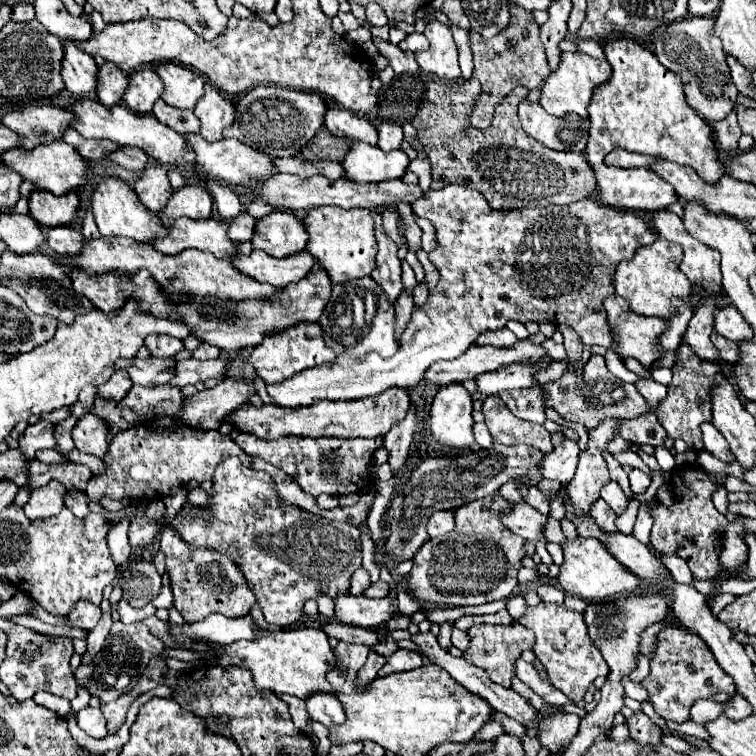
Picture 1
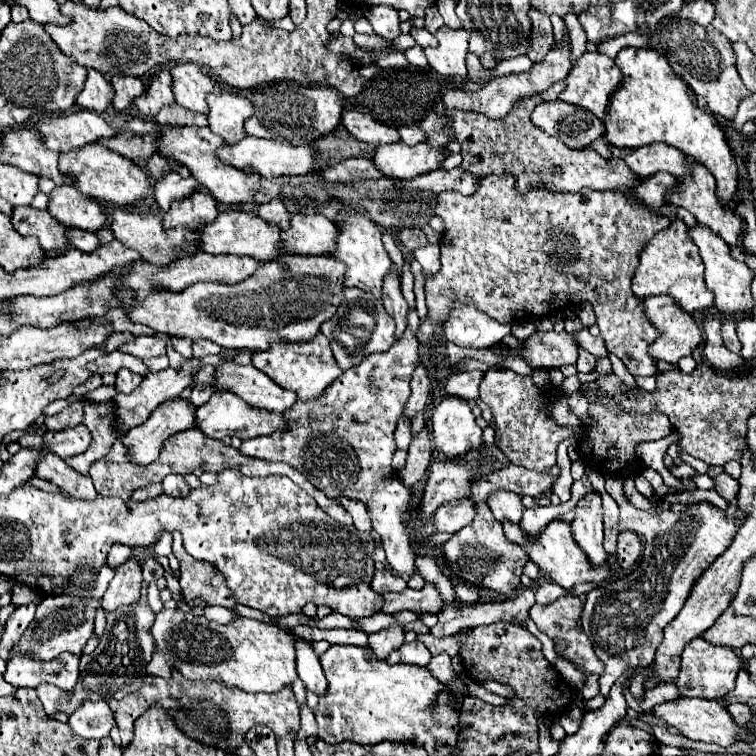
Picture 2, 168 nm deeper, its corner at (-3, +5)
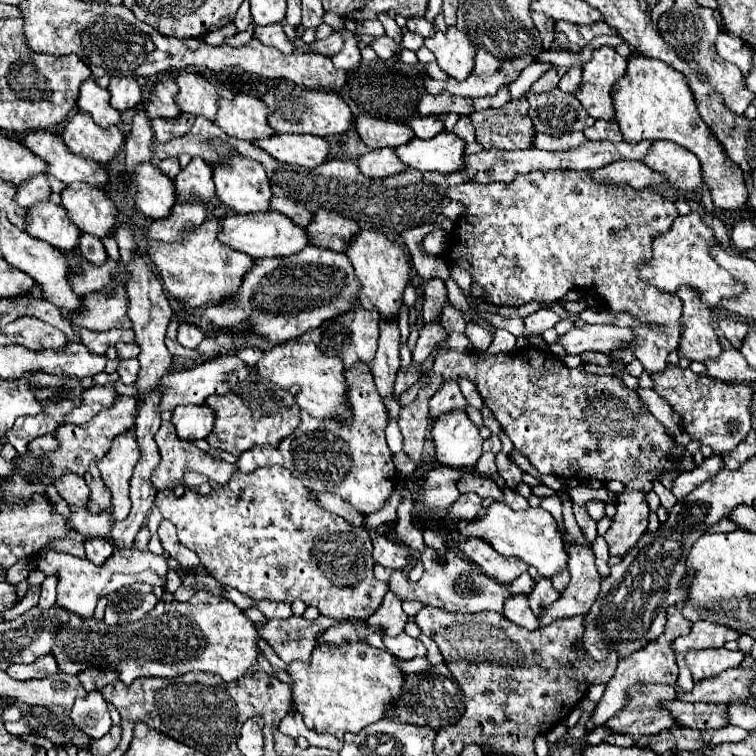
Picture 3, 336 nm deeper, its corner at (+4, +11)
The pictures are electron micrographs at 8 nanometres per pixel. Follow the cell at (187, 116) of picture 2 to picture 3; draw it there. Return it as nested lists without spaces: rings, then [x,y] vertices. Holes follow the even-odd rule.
[[[180,112],[180,120],[154,118],[152,120],[152,130],[154,130],[156,140],[166,142],[170,138],[176,138],[176,136],[182,136],[182,134],[190,132],[194,120],[196,120],[196,116],[188,116],[188,112]]]

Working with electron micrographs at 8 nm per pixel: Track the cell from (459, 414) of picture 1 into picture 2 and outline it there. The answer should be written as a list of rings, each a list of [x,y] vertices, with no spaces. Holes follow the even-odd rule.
[[[443,398],[443,402],[433,410],[431,422],[433,422],[433,442],[445,458],[461,460],[467,452],[479,450],[483,446],[483,438],[481,438],[483,430],[475,422],[475,416],[473,416],[469,404],[459,402],[459,398]]]

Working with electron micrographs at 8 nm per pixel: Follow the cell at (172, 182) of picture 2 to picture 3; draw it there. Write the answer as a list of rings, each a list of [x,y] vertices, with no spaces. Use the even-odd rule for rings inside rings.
[[[192,158],[182,172],[174,178],[176,186],[176,200],[178,202],[192,202],[202,200],[208,202],[214,196],[214,182],[212,182],[212,166],[206,164],[202,158]]]

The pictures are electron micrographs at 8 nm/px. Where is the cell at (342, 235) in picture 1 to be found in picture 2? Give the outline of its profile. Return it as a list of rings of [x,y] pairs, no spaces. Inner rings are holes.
[[[349,212],[343,218],[341,234],[339,234],[339,240],[337,240],[337,252],[333,256],[347,264],[347,274],[345,274],[345,286],[347,288],[355,286],[355,288],[359,288],[363,292],[373,294],[379,300],[383,298],[383,280],[391,272],[393,262],[391,262],[387,250],[383,248],[381,232],[379,232],[377,224],[373,220],[369,220],[367,214]]]

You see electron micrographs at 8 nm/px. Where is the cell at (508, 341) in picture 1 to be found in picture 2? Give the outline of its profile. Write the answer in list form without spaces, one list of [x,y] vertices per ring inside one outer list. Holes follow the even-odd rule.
[[[455,302],[443,326],[445,338],[461,348],[491,348],[511,332],[511,324],[501,324],[471,304]]]

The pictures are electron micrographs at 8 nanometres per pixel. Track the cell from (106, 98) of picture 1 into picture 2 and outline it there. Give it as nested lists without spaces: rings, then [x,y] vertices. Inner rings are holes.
[[[115,76],[111,80],[113,88],[115,88],[115,98],[113,98],[113,108],[117,112],[123,112],[125,108],[129,108],[129,104],[141,96],[145,92],[145,84],[139,78],[133,76]]]

